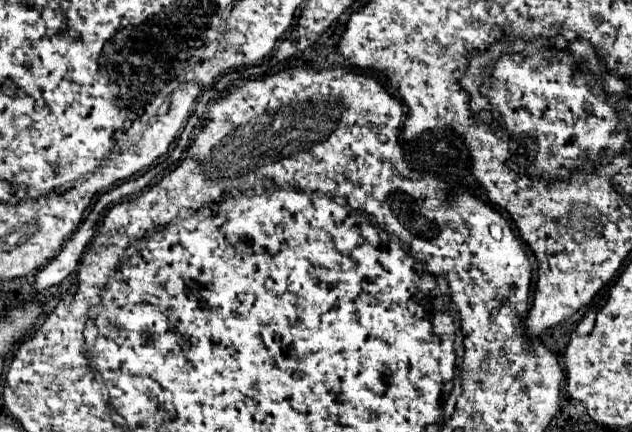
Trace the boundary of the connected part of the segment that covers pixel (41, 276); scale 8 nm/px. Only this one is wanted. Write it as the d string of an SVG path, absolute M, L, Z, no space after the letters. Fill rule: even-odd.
M79 227L79 229L73 233L73 237L63 245L61 253L59 253L49 265L45 265L45 267L37 273L33 289L35 289L37 293L41 293L43 289L53 287L53 285L59 285L65 277L69 277L69 275L75 271L75 267L79 265L79 259L81 259L81 255L83 255L85 247L89 245L89 241L93 239L93 233L95 233L93 229Z

